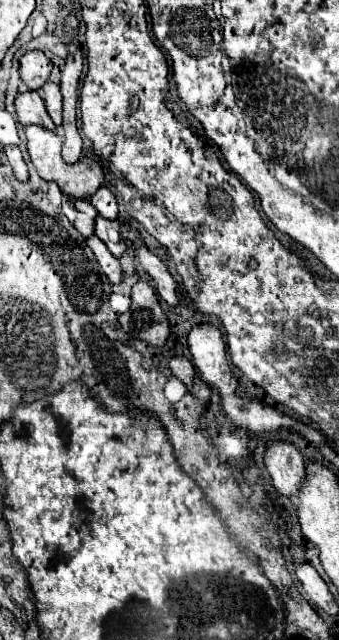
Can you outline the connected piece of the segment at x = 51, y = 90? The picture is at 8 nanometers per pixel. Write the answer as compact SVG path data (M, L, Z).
M48 81L42 89L40 89L42 97L44 97L44 103L46 103L46 109L52 117L52 121L56 123L56 127L62 125L62 93L60 93L60 87L52 81Z

